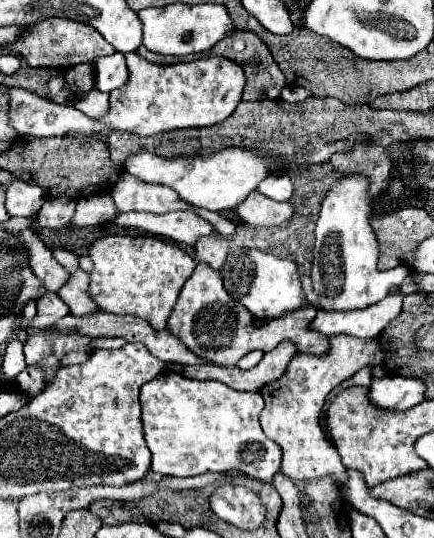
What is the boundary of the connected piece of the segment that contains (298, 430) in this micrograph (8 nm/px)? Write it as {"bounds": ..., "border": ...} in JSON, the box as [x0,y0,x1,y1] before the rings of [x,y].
{"bounds":[261,336,383,504],"border":[[[331,336],[331,350],[325,356],[313,354],[295,354],[287,372],[263,386],[261,394],[265,398],[265,408],[261,412],[263,432],[283,448],[281,474],[291,480],[315,480],[331,478],[339,486],[341,504],[349,504],[345,482],[347,470],[337,454],[337,448],[325,438],[319,416],[325,404],[327,394],[337,388],[341,382],[351,378],[363,366],[375,366],[383,362],[383,350],[375,340],[359,340],[353,336]]]}

